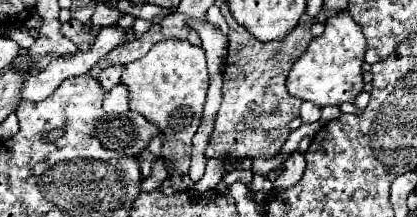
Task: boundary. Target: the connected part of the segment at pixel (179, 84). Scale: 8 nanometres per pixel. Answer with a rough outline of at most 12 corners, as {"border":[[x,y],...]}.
{"border":[[159,41],[125,65],[129,107],[165,135],[175,191],[193,189],[205,51]]}

